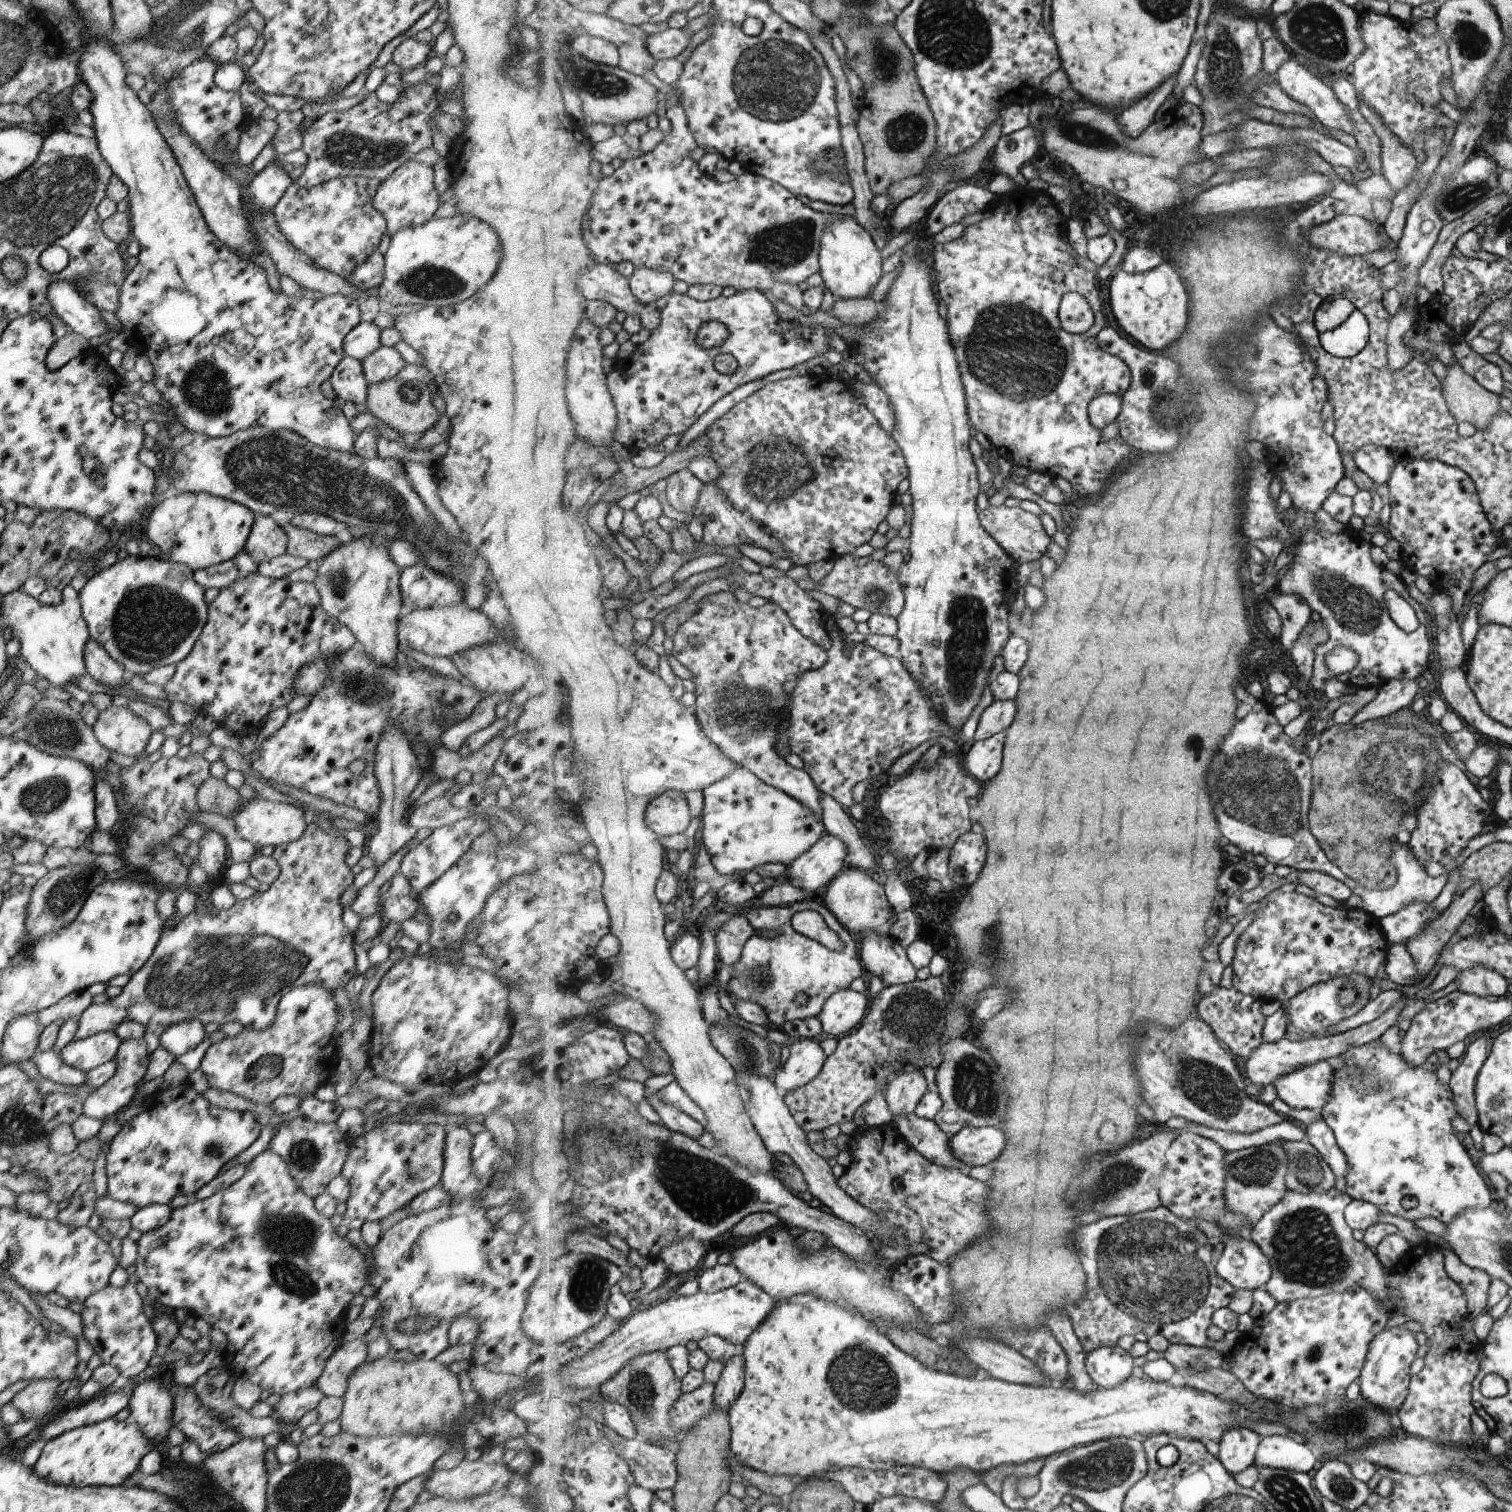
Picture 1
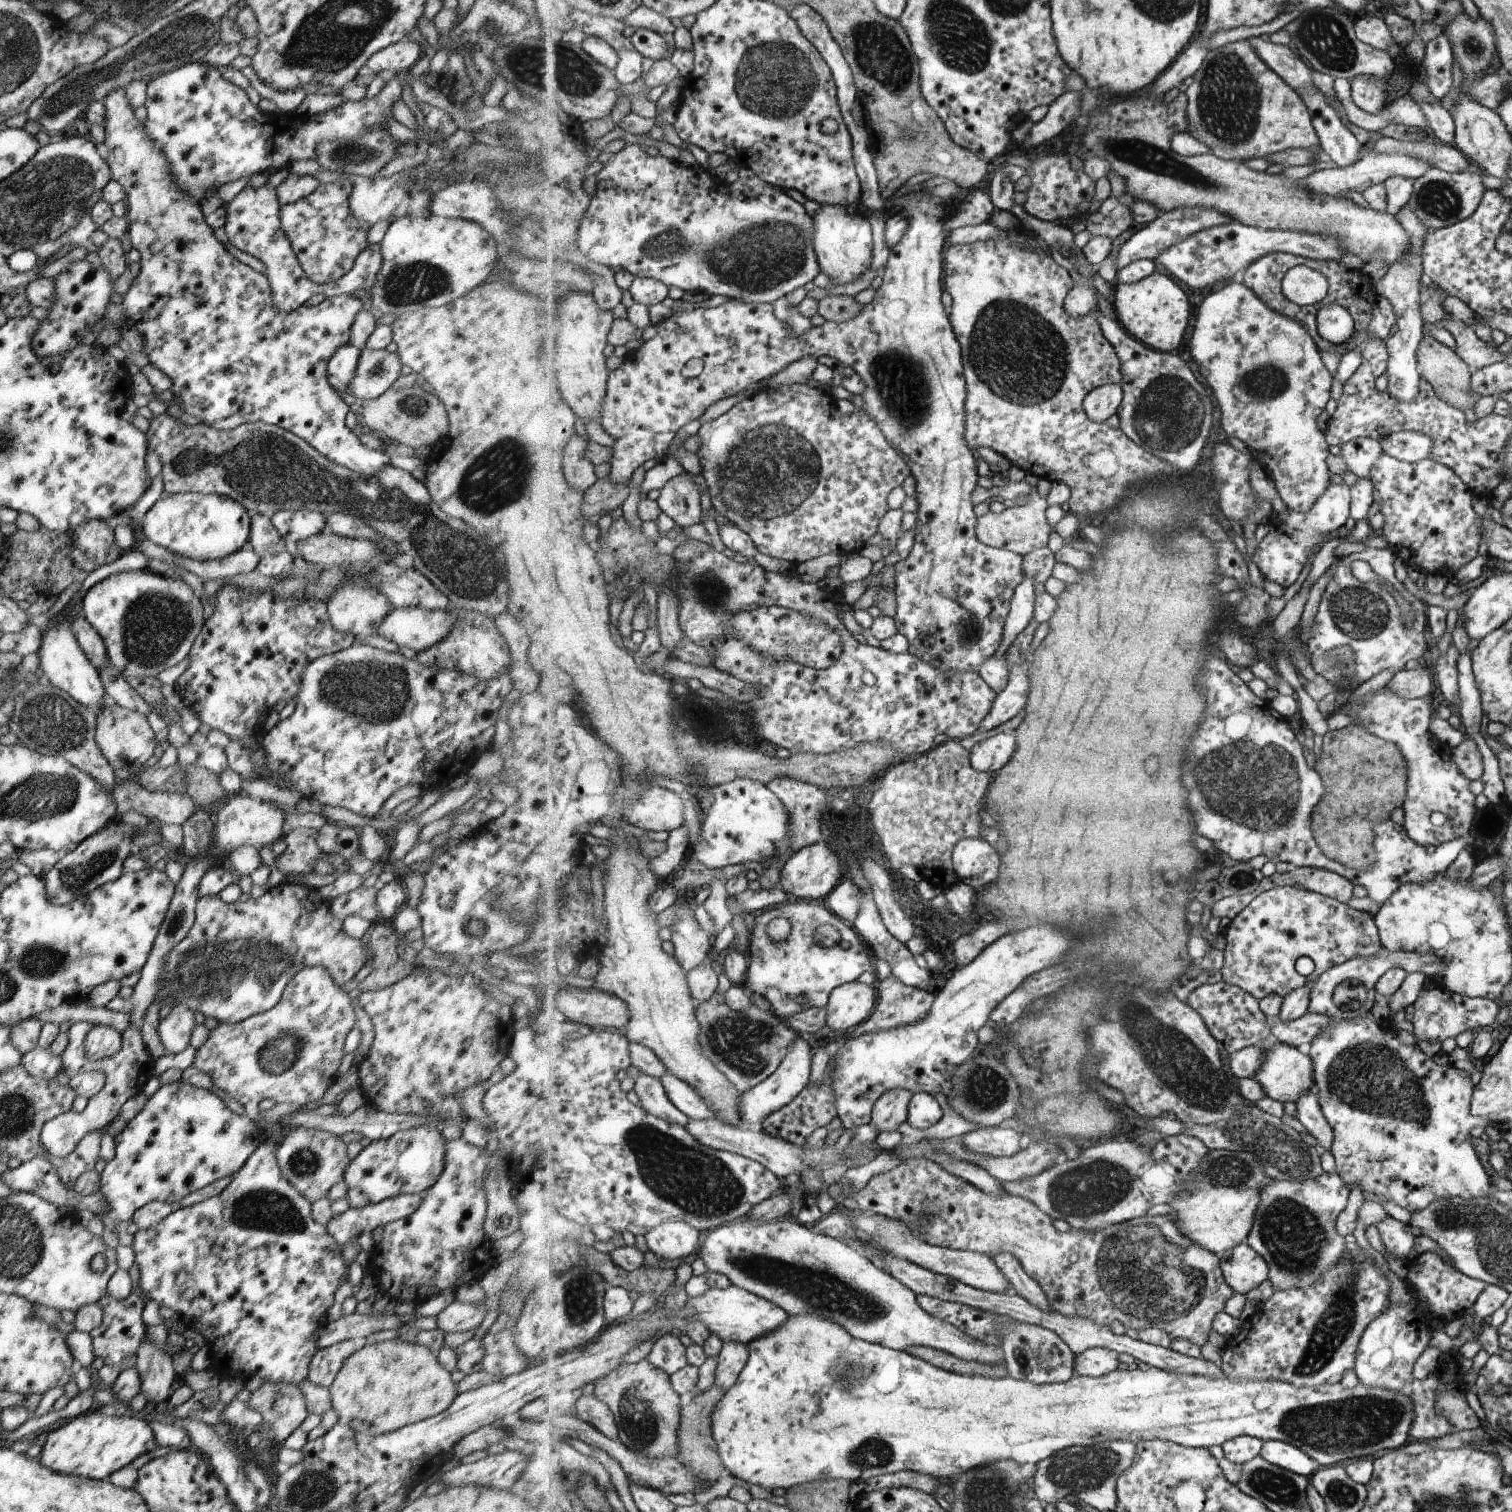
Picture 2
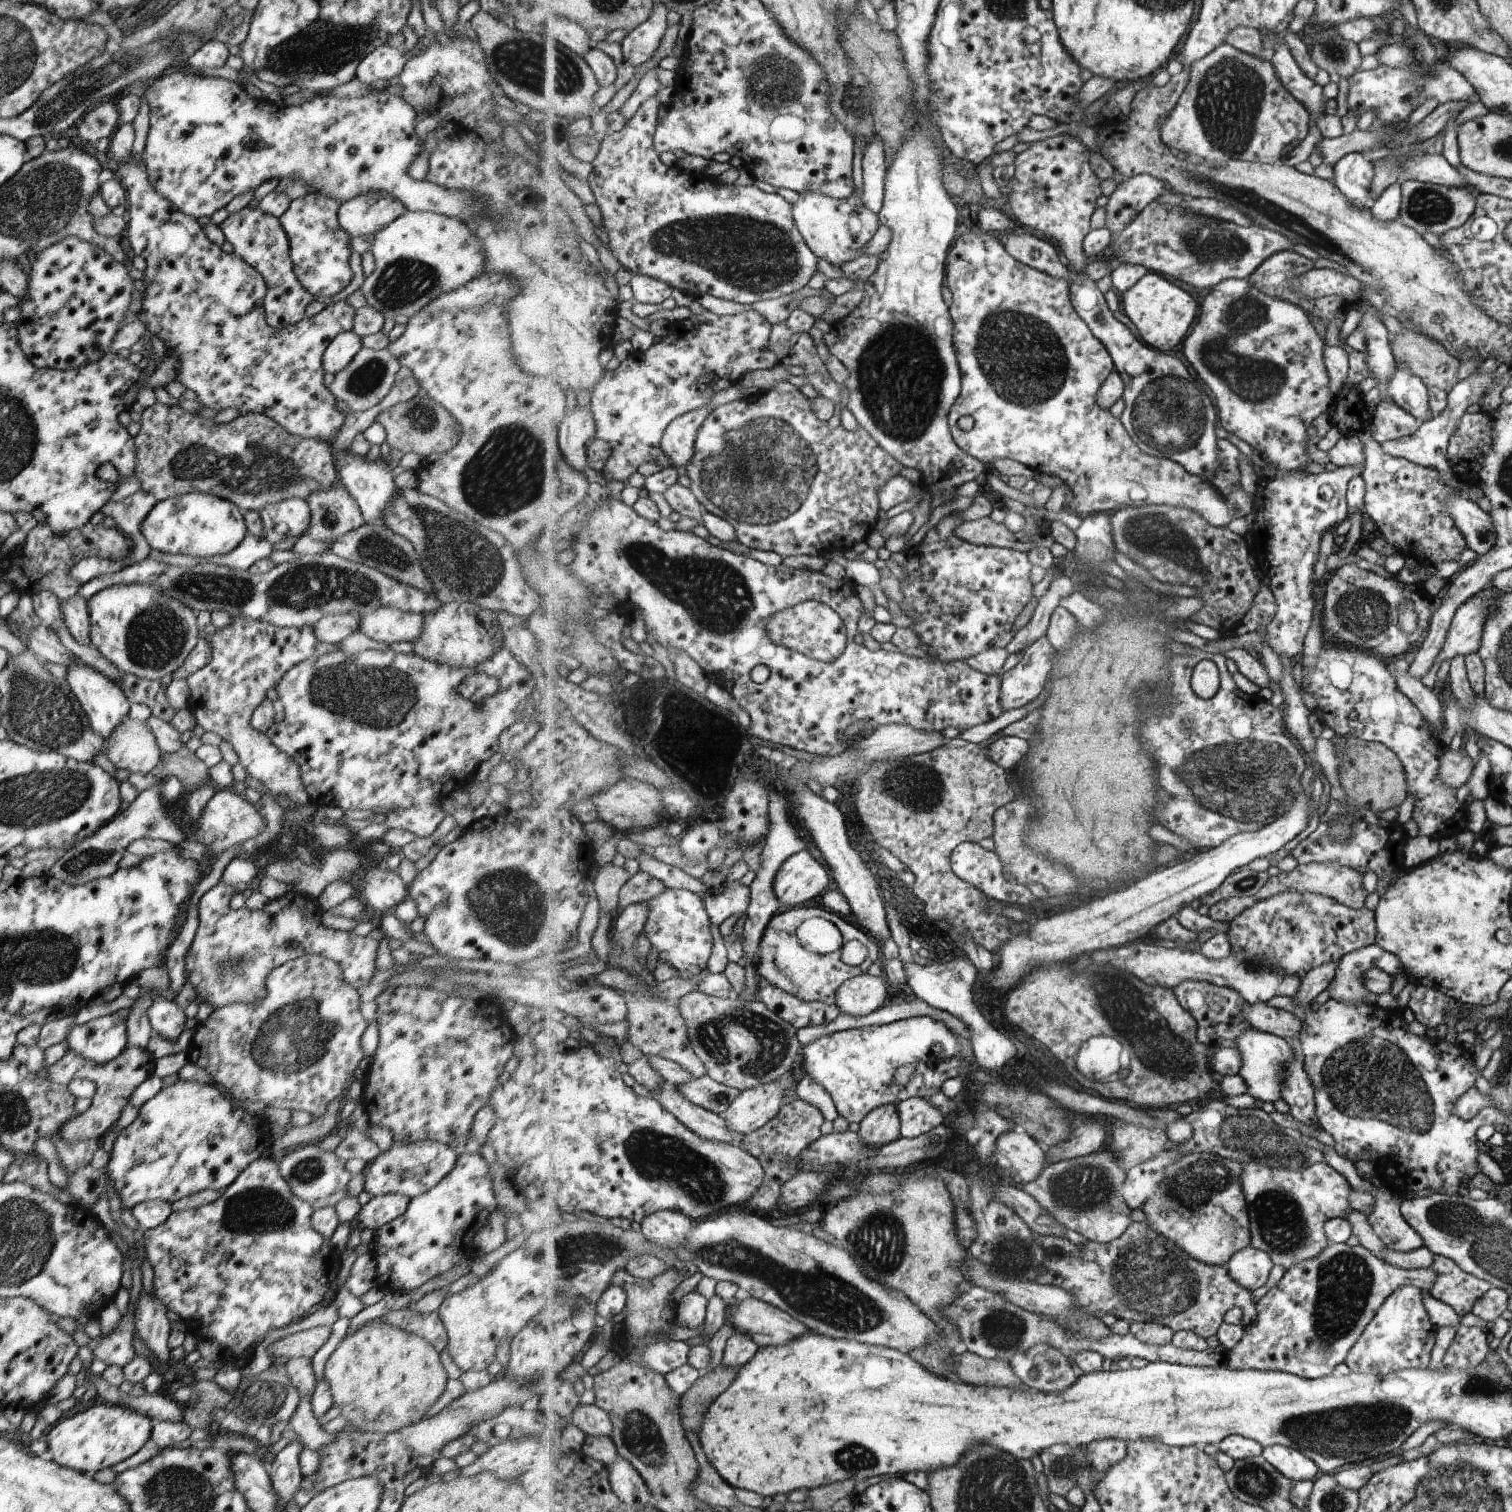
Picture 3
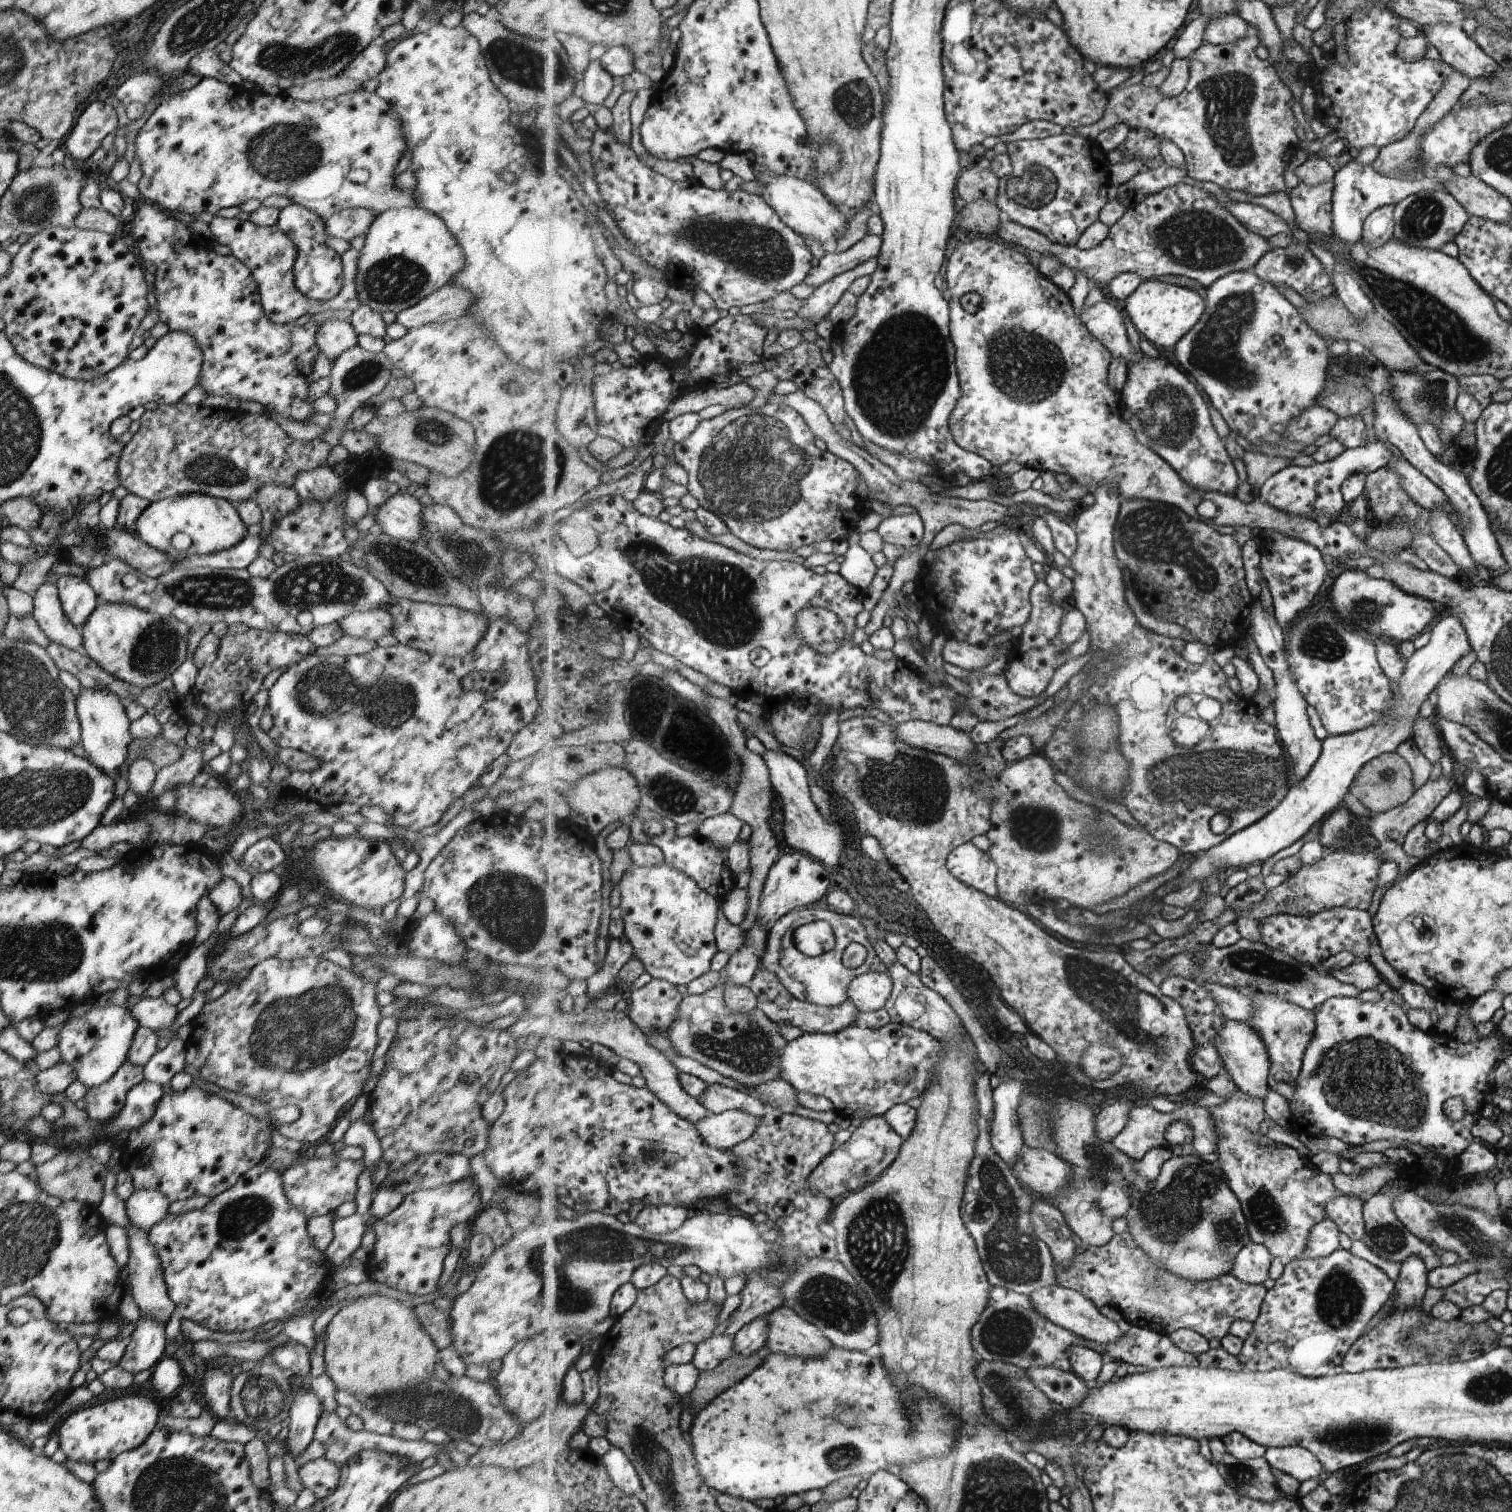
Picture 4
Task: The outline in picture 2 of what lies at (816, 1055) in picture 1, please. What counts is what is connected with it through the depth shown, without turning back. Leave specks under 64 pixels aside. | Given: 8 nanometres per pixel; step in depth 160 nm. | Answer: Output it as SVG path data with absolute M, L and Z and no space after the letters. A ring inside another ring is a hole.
M800 1036L799 1040L795 1040L793 1048L789 1048L789 1054L783 1060L783 1064L779 1066L779 1069L768 1080L741 1093L741 1106L739 1108L741 1108L742 1122L759 1122L762 1124L766 1118L769 1118L781 1108L785 1108L787 1104L791 1104L807 1088L809 1076L811 1076L814 1043L810 1038Z

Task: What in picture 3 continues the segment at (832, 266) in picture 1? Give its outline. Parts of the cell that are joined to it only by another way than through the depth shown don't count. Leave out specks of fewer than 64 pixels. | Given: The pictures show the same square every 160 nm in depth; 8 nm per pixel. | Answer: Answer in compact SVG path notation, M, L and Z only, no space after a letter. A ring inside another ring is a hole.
M811 193L800 195L798 200L793 205L793 216L796 218L797 228L805 237L808 245L812 247L812 251L826 262L835 265L843 266L848 262L858 259L864 254L864 249L869 241L876 236L880 229L880 216L877 213L871 212L867 218L867 234L863 232L863 218L859 214L855 214L857 210L849 212L847 199L834 199L833 197Z

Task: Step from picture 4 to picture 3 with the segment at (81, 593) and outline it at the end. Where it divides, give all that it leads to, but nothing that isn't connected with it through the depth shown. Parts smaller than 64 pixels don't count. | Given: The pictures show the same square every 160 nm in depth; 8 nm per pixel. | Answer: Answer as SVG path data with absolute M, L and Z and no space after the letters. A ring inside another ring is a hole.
M78 594L61 603L63 605L62 623L77 643L83 646L92 644L89 638L90 624L86 601Z

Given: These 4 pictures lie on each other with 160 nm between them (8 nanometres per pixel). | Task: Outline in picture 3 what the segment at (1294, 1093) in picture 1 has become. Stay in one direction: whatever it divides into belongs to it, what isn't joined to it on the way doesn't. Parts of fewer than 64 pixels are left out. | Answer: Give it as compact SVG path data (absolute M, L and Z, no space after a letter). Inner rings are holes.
M1251 1028L1238 1038L1243 1064L1240 1075L1247 1081L1248 1092L1253 1098L1265 1102L1280 1101L1286 1080L1286 1068L1296 1058L1294 1044L1273 1033Z

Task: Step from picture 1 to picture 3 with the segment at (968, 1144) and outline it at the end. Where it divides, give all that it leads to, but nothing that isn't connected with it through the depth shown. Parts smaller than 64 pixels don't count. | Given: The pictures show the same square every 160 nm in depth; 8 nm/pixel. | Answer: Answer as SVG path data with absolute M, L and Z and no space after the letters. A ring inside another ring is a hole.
M1021 1127L1011 1129L997 1139L994 1159L1017 1186L1035 1180L1043 1169L1050 1166L1046 1152Z

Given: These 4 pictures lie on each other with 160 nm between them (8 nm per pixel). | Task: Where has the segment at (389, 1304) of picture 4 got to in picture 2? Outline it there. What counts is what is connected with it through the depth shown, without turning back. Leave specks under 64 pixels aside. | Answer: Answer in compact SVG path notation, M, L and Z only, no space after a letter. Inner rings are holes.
M397 1338L365 1346L360 1342L355 1352L345 1358L328 1387L331 1409L337 1414L338 1424L357 1433L376 1436L440 1414L458 1393L455 1392L450 1372L440 1365L439 1360L440 1356L432 1354L425 1345Z

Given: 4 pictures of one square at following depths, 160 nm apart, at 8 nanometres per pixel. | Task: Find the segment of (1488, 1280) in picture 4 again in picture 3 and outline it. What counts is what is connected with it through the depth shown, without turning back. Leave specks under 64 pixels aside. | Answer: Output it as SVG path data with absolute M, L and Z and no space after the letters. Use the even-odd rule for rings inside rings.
M1434 1255L1429 1267L1434 1270L1436 1280L1428 1288L1428 1294L1451 1306L1459 1318L1470 1312L1473 1303L1491 1287L1441 1255Z

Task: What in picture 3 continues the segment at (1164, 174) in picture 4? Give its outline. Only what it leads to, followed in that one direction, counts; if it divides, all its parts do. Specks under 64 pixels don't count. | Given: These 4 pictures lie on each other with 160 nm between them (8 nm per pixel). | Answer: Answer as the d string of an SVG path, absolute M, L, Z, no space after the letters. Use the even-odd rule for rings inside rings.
M1150 174L1128 178L1116 187L1108 197L1106 207L1107 224L1112 232L1122 233L1153 200L1171 192L1165 181Z

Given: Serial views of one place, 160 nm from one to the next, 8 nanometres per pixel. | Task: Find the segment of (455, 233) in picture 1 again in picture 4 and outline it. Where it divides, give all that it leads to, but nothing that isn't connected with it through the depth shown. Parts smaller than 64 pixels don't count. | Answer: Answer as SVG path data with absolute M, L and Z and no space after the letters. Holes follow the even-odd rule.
M419 206L387 209L375 216L364 234L364 244L358 253L354 280L356 297L361 305L367 305L375 312L393 312L396 315L449 283L463 268L462 248L448 226L445 226L436 214Z

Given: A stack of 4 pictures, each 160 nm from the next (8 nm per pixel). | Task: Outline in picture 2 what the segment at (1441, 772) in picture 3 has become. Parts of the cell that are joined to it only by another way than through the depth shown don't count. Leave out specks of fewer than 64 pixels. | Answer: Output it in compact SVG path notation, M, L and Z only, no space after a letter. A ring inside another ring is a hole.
M1464 736L1458 746L1450 749L1451 762L1455 764L1457 772L1469 781L1480 779L1482 774L1482 757L1477 749L1477 744L1471 736Z

